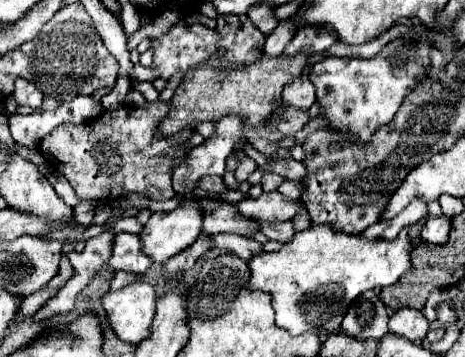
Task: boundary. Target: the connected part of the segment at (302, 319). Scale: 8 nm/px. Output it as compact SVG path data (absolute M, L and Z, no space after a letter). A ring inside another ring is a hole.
M311 225L279 251L263 251L249 259L249 289L271 295L277 313L275 325L291 335L305 331L337 333L347 313L339 309L345 309L363 291L397 283L399 277L411 269L409 253L411 241L407 229L393 241L367 241L357 235L337 233L327 225Z

